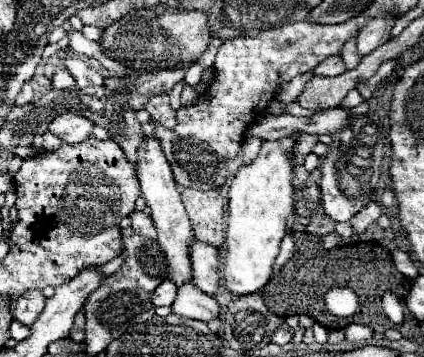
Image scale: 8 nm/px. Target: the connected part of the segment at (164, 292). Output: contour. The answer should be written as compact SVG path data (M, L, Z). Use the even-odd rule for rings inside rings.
M164 280L152 294L152 304L154 306L172 306L172 302L176 300L176 290L174 284L170 280Z

